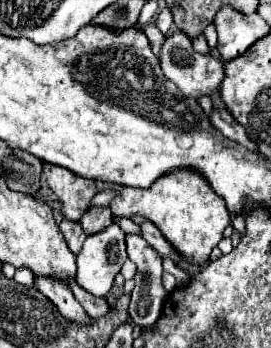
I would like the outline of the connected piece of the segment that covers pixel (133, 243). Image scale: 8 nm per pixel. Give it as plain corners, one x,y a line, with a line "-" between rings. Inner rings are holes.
126,234
126,252
138,266
128,314
134,324
146,328
160,318
162,302
166,300
166,290
162,286
162,258
140,234

